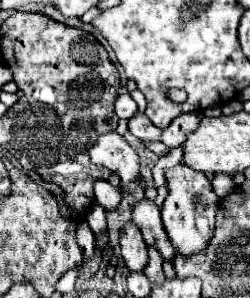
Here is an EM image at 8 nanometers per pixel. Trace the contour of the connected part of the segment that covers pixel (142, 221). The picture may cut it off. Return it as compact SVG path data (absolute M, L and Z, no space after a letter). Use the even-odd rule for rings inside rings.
M149 199L137 201L131 209L131 221L141 229L145 243L153 245L155 249L161 251L163 259L171 259L175 255L173 247L169 245L169 237L165 237L159 207L153 201L149 201Z

